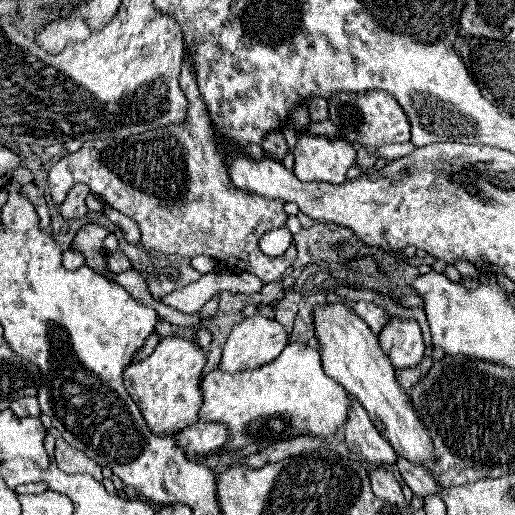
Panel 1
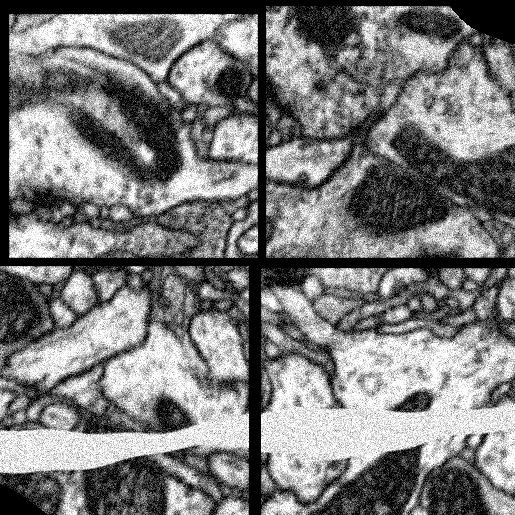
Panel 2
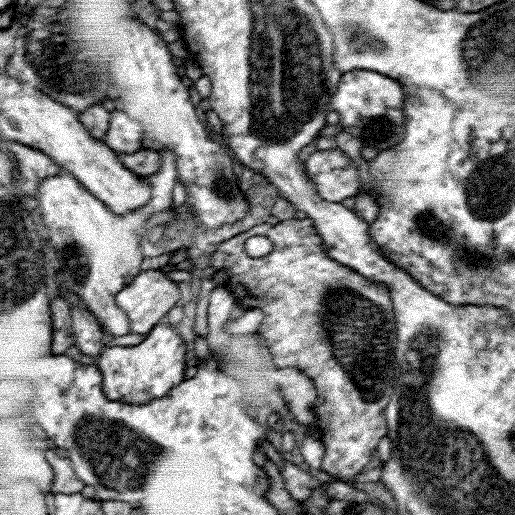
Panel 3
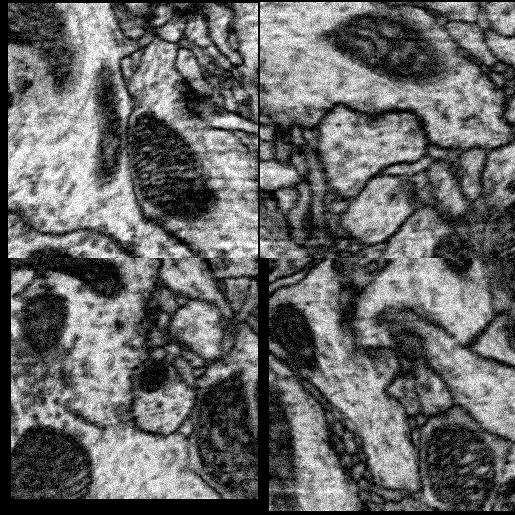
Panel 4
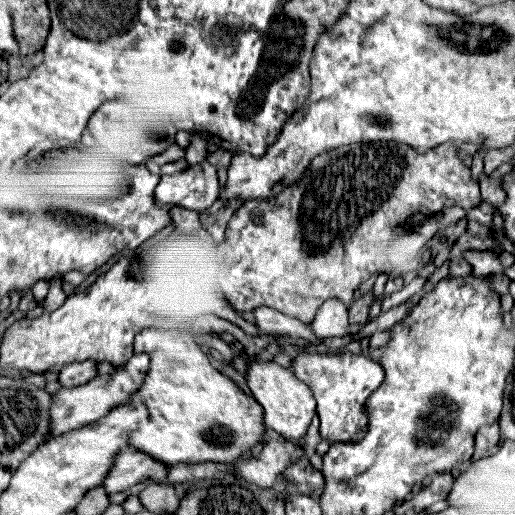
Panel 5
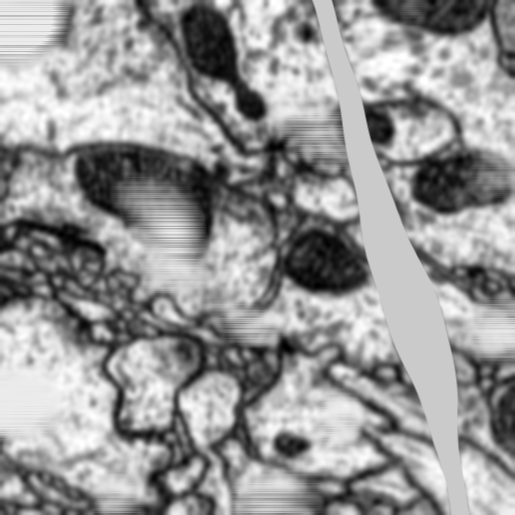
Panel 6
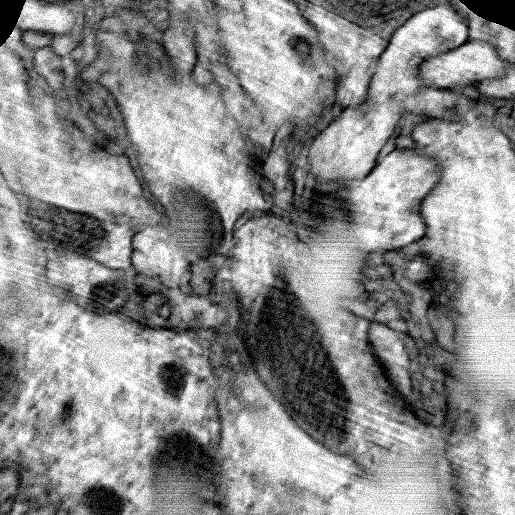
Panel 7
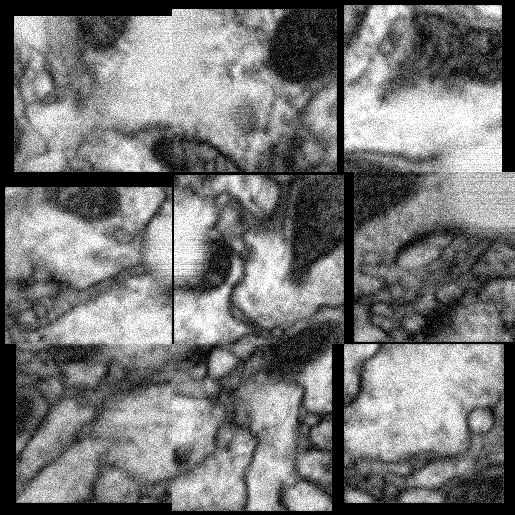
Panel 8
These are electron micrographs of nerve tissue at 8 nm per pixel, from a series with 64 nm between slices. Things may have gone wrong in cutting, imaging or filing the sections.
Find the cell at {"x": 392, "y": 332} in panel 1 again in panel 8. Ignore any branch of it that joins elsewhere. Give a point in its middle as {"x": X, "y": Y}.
{"x": 83, "y": 374}

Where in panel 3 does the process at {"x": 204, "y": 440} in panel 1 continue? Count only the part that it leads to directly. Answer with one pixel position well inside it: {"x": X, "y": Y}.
{"x": 87, "y": 334}

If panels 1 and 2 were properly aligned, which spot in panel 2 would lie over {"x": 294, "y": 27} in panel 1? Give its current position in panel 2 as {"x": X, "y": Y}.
{"x": 301, "y": 11}

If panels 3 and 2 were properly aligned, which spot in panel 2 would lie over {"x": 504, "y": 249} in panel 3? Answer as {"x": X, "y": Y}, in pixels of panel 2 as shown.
{"x": 374, "y": 41}

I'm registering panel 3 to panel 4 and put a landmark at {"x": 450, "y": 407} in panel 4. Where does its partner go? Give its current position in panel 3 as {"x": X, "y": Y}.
{"x": 68, "y": 104}

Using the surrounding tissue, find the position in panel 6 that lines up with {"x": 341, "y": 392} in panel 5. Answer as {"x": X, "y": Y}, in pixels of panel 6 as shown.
{"x": 148, "y": 380}

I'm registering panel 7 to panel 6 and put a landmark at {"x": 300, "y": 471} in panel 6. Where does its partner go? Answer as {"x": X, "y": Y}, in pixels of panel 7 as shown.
{"x": 307, "y": 24}

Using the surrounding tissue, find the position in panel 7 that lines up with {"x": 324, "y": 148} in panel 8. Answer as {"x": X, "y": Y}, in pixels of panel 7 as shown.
{"x": 263, "y": 406}

